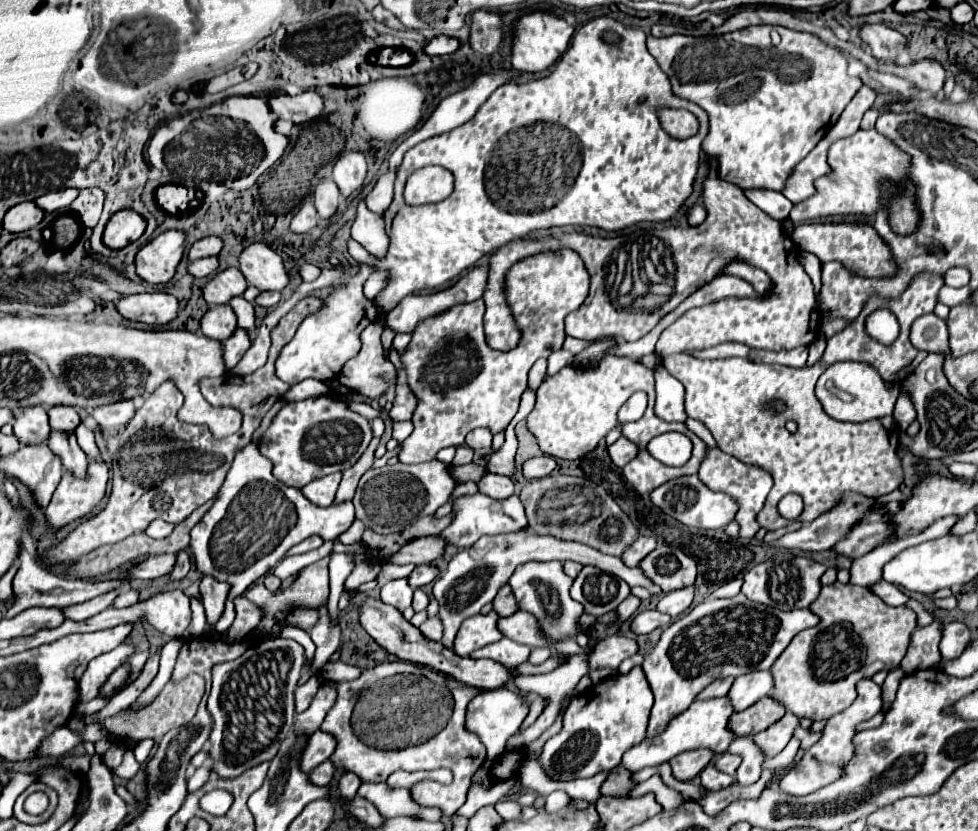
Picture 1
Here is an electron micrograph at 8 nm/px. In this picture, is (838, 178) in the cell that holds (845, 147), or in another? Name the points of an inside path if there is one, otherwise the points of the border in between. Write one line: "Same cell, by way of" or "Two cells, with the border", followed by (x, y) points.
Same cell, by way of (850, 163)

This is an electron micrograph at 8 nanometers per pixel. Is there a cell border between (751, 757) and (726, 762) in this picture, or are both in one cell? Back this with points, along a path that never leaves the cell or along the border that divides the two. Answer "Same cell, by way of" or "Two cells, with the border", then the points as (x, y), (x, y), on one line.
Two cells, with the border (728, 751), (730, 752), (730, 754), (738, 755), (742, 759), (742, 763), (740, 764), (740, 767), (738, 768), (735, 777)

